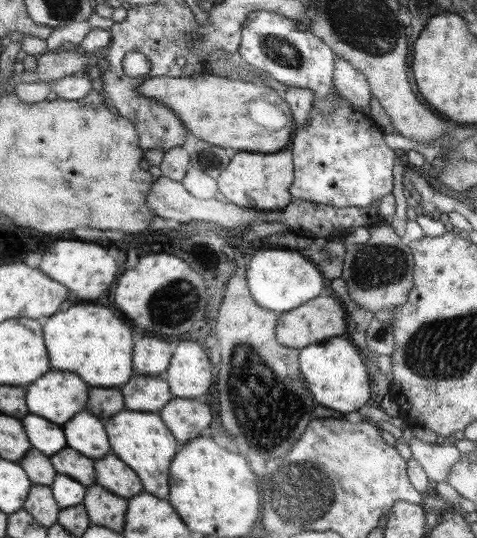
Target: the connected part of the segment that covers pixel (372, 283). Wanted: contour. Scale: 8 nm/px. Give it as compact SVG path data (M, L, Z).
M389 223L371 224L367 229L370 237L365 243L345 246L340 278L346 284L347 294L359 308L372 313L402 306L408 302L408 292L412 290L412 270L415 263L412 252L401 244Z

